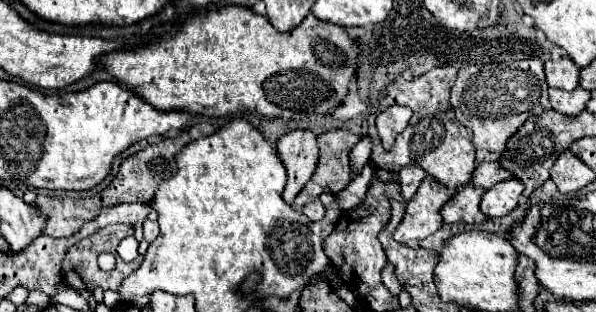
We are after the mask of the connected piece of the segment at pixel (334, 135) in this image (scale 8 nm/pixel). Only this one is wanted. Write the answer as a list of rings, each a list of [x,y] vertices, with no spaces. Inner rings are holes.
[[[328,130],[318,136],[320,160],[314,176],[296,196],[292,208],[300,210],[304,204],[314,202],[322,192],[338,194],[350,184],[350,166],[348,154],[360,136],[350,130]]]

